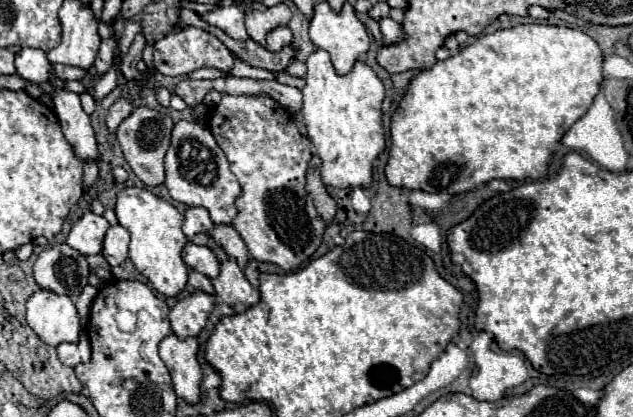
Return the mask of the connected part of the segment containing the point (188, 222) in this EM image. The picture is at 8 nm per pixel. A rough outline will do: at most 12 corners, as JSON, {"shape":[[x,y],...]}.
{"shape":[[188,208],[182,230],[188,238],[210,234],[208,210]]}

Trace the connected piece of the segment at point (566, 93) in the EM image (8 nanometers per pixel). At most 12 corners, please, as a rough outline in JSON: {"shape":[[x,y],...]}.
{"shape":[[516,24],[410,80],[386,178],[548,174],[602,86],[582,30]]}

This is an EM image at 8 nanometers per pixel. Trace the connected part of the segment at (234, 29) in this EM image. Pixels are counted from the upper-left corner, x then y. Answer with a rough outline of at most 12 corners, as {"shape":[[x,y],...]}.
{"shape":[[220,6],[198,14],[234,40],[246,40],[244,12]]}

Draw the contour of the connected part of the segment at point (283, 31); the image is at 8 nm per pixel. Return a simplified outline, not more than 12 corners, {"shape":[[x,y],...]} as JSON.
{"shape":[[280,26],[266,36],[266,48],[280,52],[292,42],[288,26]]}

